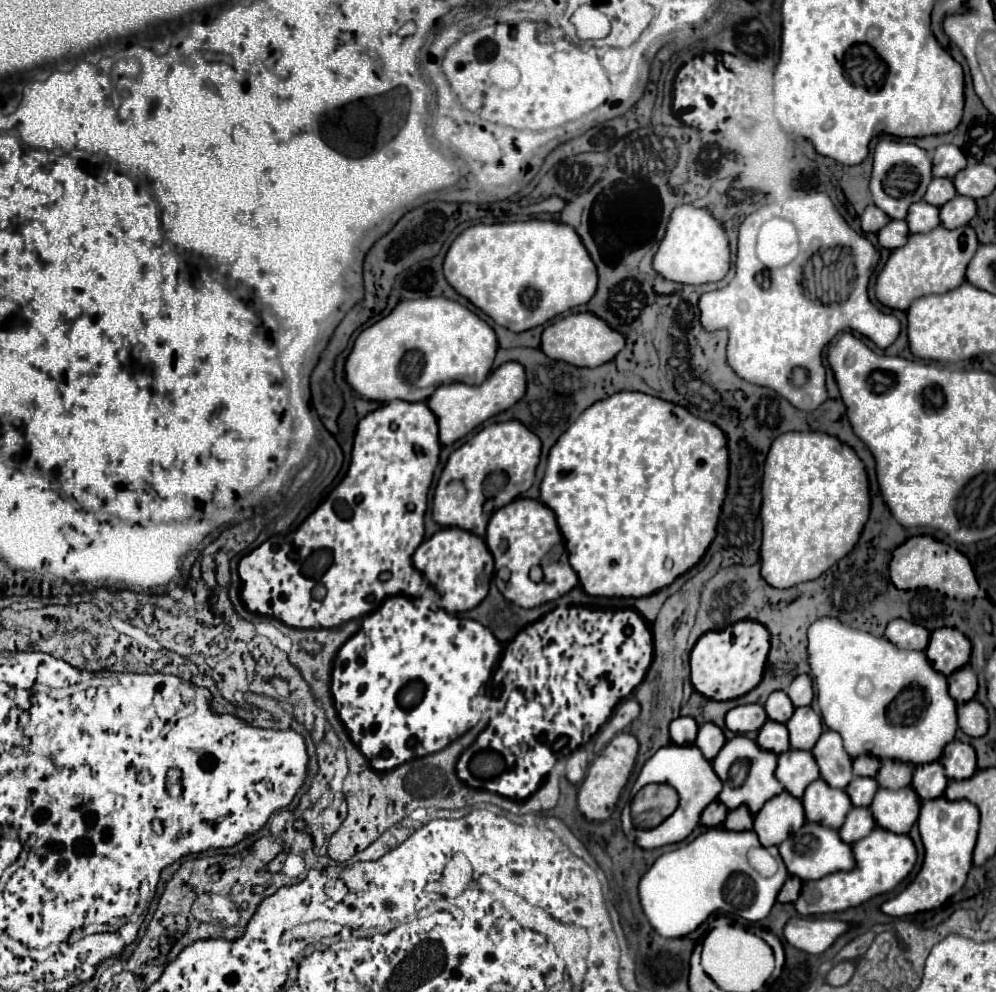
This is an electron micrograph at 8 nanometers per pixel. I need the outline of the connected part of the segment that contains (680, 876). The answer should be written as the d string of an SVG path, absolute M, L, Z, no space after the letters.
M715 827L691 843L661 855L639 881L641 907L653 929L663 937L683 937L695 931L715 911L747 921L767 917L787 879L787 869L779 859L777 847L773 847L771 853L779 861L779 871L773 877L761 877L747 861L751 847L759 847L753 831L729 833L723 827Z

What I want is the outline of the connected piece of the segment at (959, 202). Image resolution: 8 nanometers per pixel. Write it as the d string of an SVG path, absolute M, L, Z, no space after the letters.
M957 195L953 197L953 201L945 203L939 209L939 217L945 229L957 229L961 225L967 225L975 217L975 201L969 197Z

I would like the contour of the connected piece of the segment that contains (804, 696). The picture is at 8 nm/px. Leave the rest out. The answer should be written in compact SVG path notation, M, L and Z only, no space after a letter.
M809 675L795 677L795 681L791 683L791 687L789 687L787 695L789 695L789 699L793 701L793 705L795 705L795 707L811 705L811 701L813 701L813 685L811 685Z

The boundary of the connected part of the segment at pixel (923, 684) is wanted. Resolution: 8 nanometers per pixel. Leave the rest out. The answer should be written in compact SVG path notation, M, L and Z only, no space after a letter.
M821 617L817 619L809 631L807 631L807 639L809 639L809 645L807 645L807 661L809 661L809 667L811 667L811 677L815 679L815 685L817 685L817 703L819 703L819 711L821 711L821 719L823 723L837 731L841 737L843 737L843 745L845 745L845 751L849 753L849 757L859 757L859 755L875 755L879 759L897 759L897 761L905 761L905 763L911 763L911 765L921 765L921 763L933 763L941 757L943 753L943 747L953 741L955 737L955 731L957 731L957 715L955 715L955 701L949 697L949 691L947 691L947 679L945 675L937 673L923 651L903 651L903 649L897 649L891 641L887 641L885 637L873 637L871 633L865 633L865 631L859 631L859 629L853 629L845 623L841 623L839 619L835 617Z

